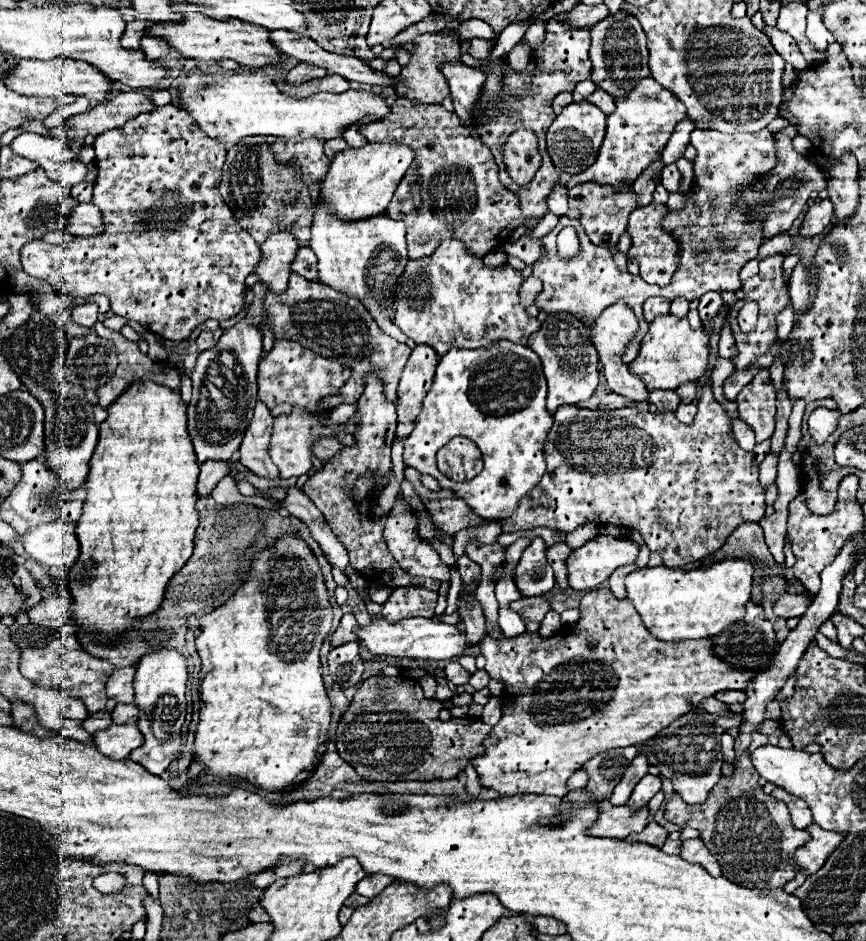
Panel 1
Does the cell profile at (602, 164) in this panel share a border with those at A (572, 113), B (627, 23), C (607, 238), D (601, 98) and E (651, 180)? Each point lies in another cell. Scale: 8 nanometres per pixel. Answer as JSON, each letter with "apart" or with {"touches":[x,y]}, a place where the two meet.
{"A":{"touches":[597,152]},"B":{"touches":[632,87]},"C":{"touches":[599,183]},"D":{"touches":[614,108]},"E":{"touches":[644,170]}}

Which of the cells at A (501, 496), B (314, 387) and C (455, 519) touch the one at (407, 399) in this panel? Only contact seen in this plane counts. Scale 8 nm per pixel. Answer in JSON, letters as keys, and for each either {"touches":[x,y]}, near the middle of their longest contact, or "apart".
{"A":{"touches":[423,398]},"B":"apart","C":"apart"}

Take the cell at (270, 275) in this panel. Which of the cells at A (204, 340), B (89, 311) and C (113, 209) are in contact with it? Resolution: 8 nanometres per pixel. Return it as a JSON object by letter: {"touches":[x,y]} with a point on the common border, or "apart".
{"A":"apart","B":"apart","C":{"touches":[259,258]}}

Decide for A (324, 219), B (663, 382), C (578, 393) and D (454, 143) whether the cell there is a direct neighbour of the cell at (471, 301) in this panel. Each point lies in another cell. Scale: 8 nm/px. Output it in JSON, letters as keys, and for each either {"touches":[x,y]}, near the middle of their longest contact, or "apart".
{"A":{"touches":[394,302]},"B":"apart","C":{"touches":[532,333]},"D":{"touches":[446,239]}}

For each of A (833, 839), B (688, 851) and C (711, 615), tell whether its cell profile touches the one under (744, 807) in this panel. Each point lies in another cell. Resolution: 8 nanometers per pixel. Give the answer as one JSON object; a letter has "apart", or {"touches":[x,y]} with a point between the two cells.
{"A":{"touches":[798,847]},"B":{"touches":[711,853]},"C":"apart"}

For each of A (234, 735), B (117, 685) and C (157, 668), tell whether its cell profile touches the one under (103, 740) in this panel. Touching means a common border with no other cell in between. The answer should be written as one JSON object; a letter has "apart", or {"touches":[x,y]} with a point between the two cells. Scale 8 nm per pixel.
{"A":"apart","B":"apart","C":{"touches":[142,741]}}

